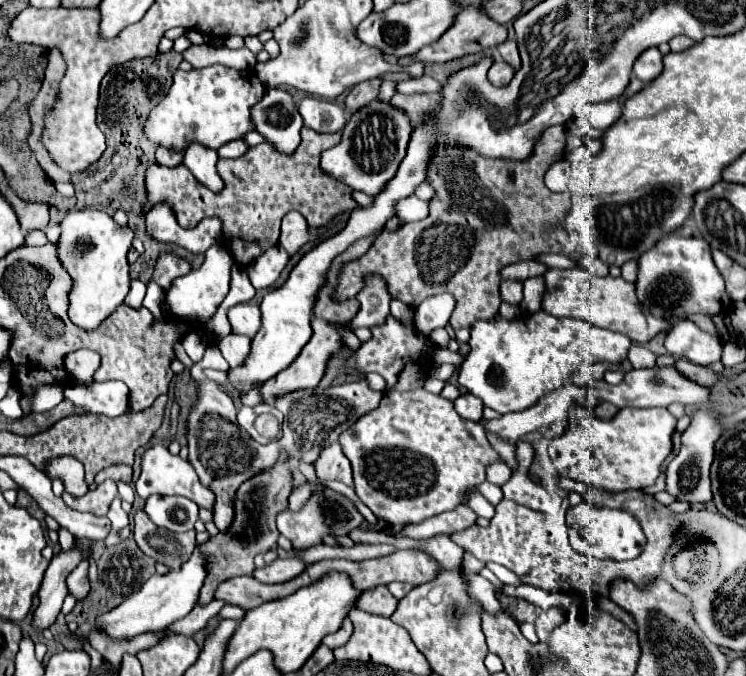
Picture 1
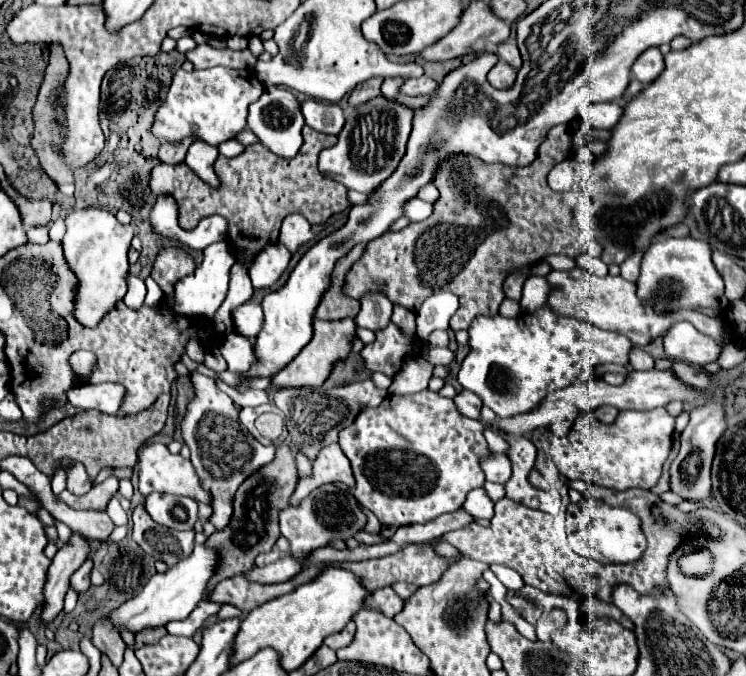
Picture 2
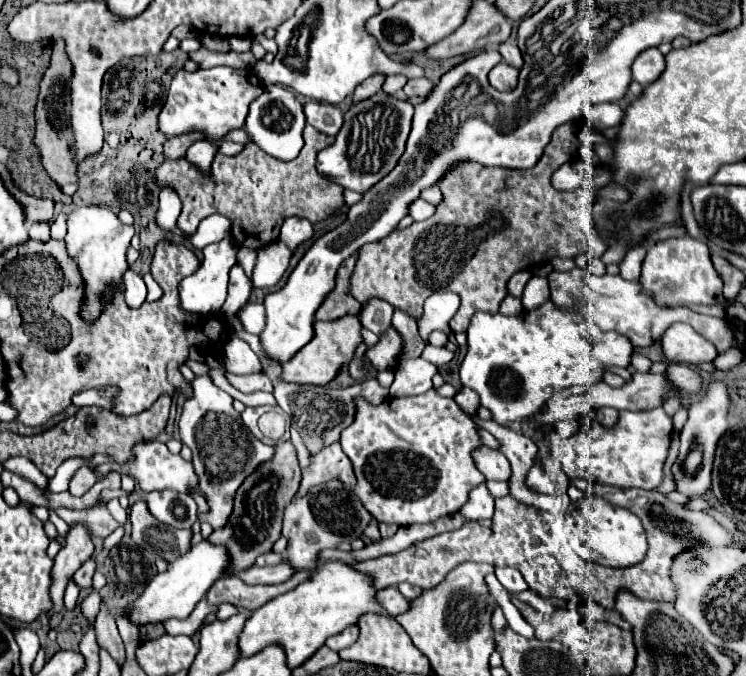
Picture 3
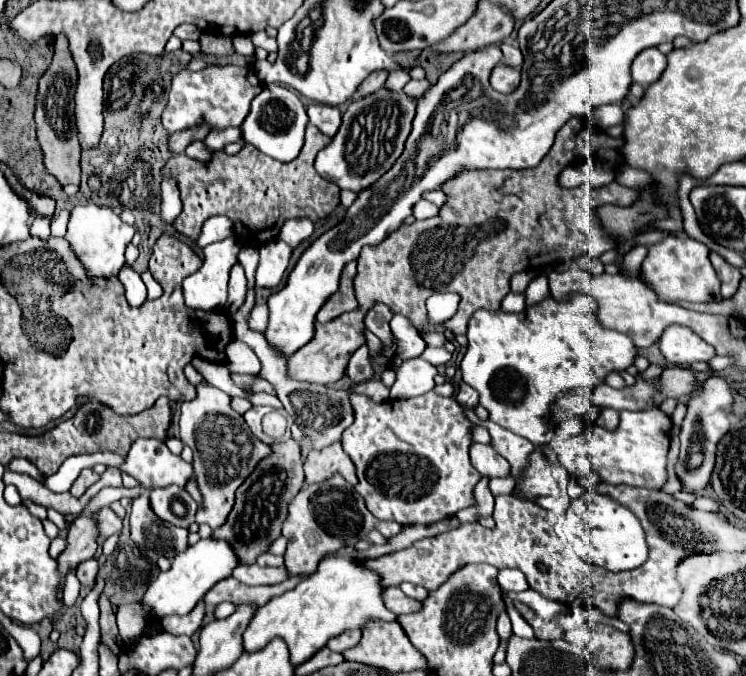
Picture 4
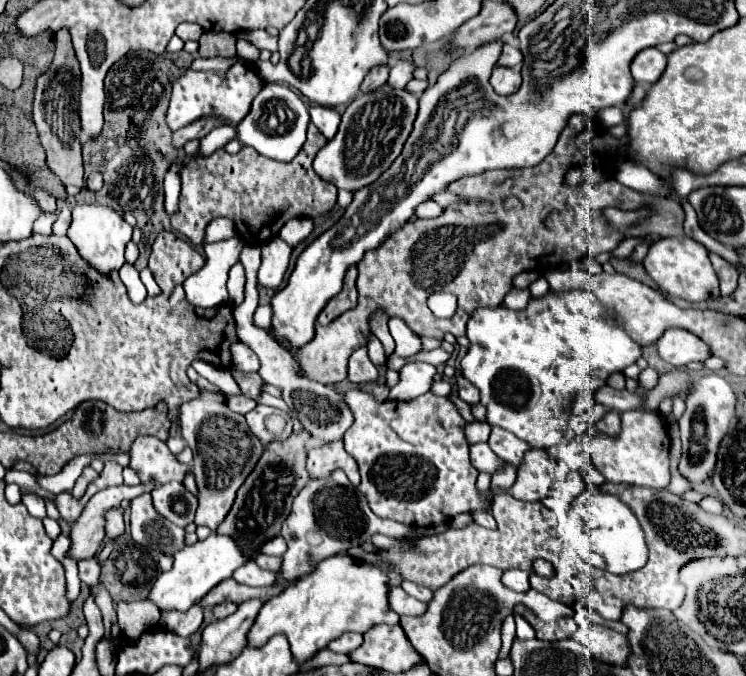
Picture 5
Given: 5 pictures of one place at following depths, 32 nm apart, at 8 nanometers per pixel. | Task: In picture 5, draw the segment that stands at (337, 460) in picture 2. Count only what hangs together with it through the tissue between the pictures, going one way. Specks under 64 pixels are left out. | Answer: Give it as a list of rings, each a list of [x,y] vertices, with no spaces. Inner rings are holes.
[[[342,440],[328,442],[324,446],[314,446],[308,450],[308,472],[312,478],[326,478],[336,468],[342,468],[352,484],[360,484],[360,472],[356,460],[344,450]]]

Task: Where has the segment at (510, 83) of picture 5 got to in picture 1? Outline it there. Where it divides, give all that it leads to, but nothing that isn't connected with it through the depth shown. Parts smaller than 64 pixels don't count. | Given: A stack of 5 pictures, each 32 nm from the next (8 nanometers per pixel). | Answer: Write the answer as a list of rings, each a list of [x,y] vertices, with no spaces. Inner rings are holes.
[[[498,58],[498,60],[492,64],[492,68],[488,70],[488,80],[490,80],[494,86],[498,86],[498,88],[510,84],[512,76],[514,76],[514,68],[512,68],[510,64],[506,64],[504,60],[500,60],[500,58]]]

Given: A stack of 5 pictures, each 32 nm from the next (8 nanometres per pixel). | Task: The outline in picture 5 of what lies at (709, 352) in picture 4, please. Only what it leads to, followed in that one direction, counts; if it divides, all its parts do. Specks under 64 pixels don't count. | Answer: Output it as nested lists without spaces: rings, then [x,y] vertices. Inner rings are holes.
[[[670,328],[656,342],[658,354],[664,362],[680,368],[690,362],[702,362],[710,356],[708,346],[688,330]]]

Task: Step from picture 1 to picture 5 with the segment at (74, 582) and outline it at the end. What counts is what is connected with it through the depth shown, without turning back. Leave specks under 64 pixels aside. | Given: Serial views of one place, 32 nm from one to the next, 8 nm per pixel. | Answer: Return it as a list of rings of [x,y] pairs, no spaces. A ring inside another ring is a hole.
[[[94,558],[80,560],[78,568],[80,568],[80,580],[84,584],[88,584],[88,586],[98,584],[98,580],[100,580],[100,566],[98,566],[98,562]]]

